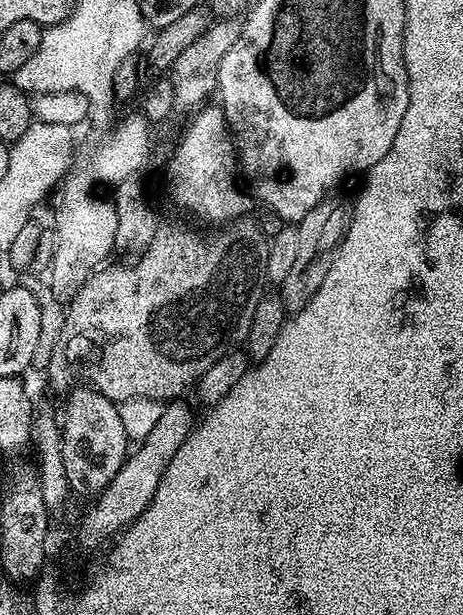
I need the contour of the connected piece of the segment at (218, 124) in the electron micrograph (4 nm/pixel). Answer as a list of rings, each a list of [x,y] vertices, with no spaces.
[[[210,105],[202,106],[200,110],[198,110],[196,114],[192,116],[192,119],[189,121],[192,121],[189,128],[187,128],[185,133],[182,135],[181,141],[178,143],[177,149],[174,151],[173,157],[169,161],[169,199],[174,203],[175,206],[178,207],[179,210],[186,211],[186,213],[189,215],[194,215],[194,217],[197,218],[201,223],[225,223],[221,225],[229,225],[234,221],[237,221],[232,221],[232,219],[239,218],[240,215],[248,209],[250,196],[248,194],[245,196],[244,193],[241,192],[240,185],[237,184],[237,175],[239,179],[239,160],[237,158],[237,149],[235,146],[235,140],[229,130],[229,125],[225,121],[223,109],[220,105],[213,105],[213,107],[209,106]]]

